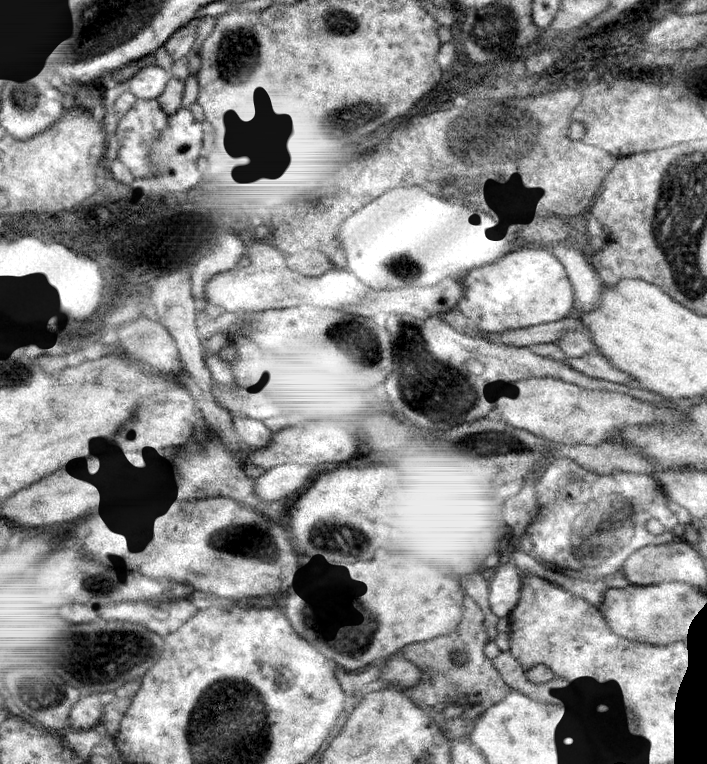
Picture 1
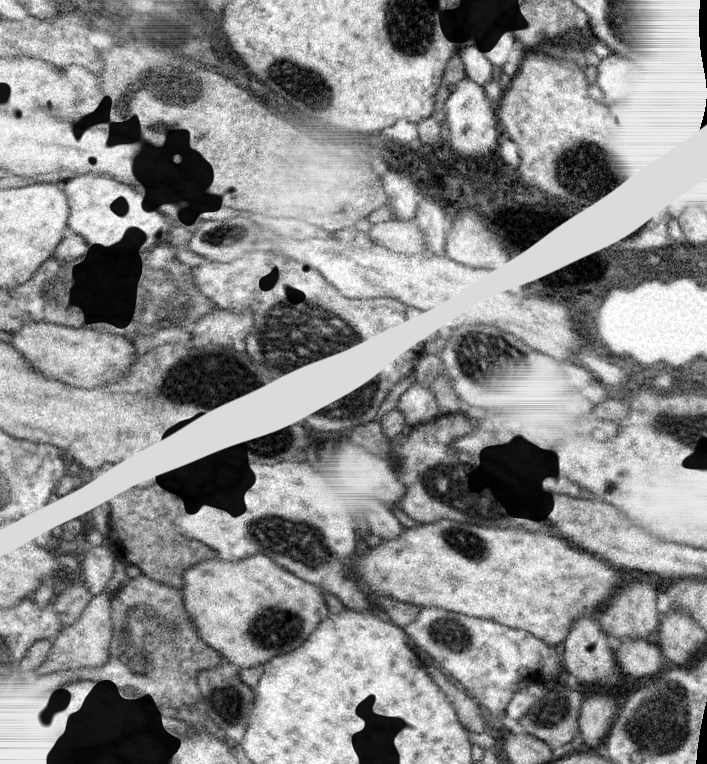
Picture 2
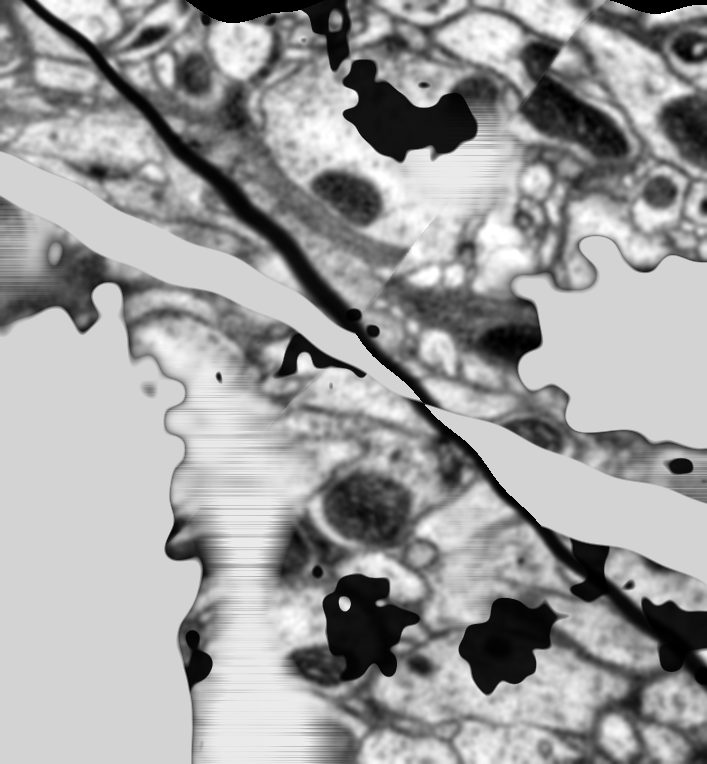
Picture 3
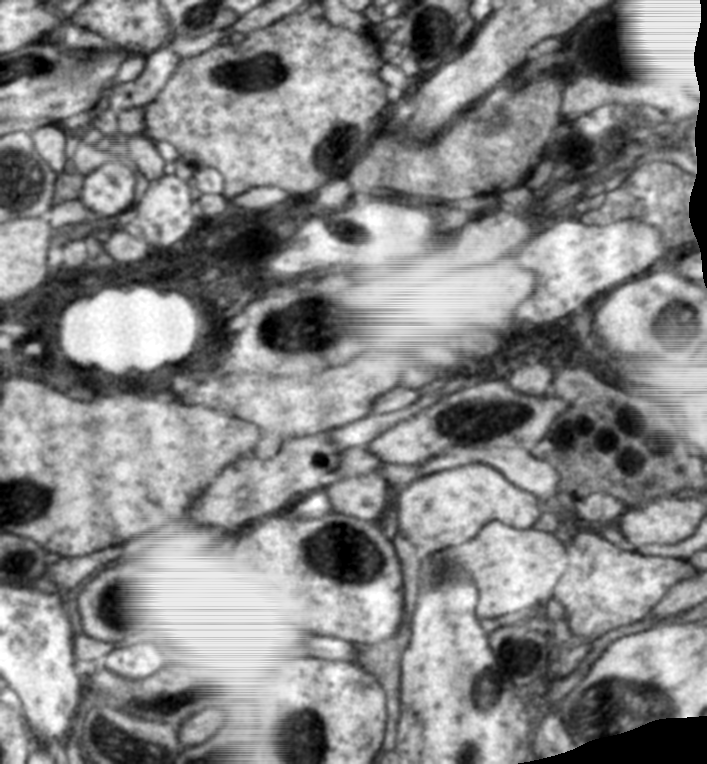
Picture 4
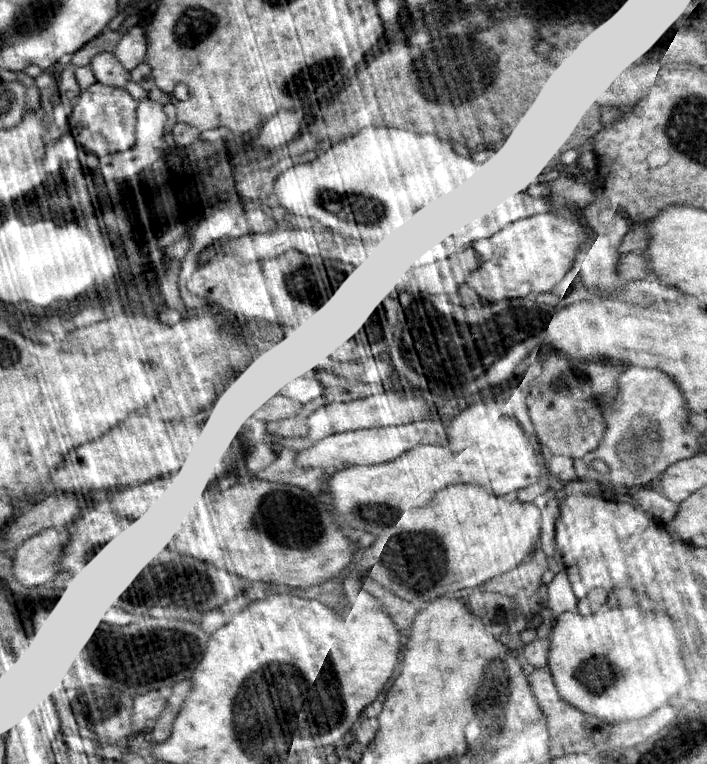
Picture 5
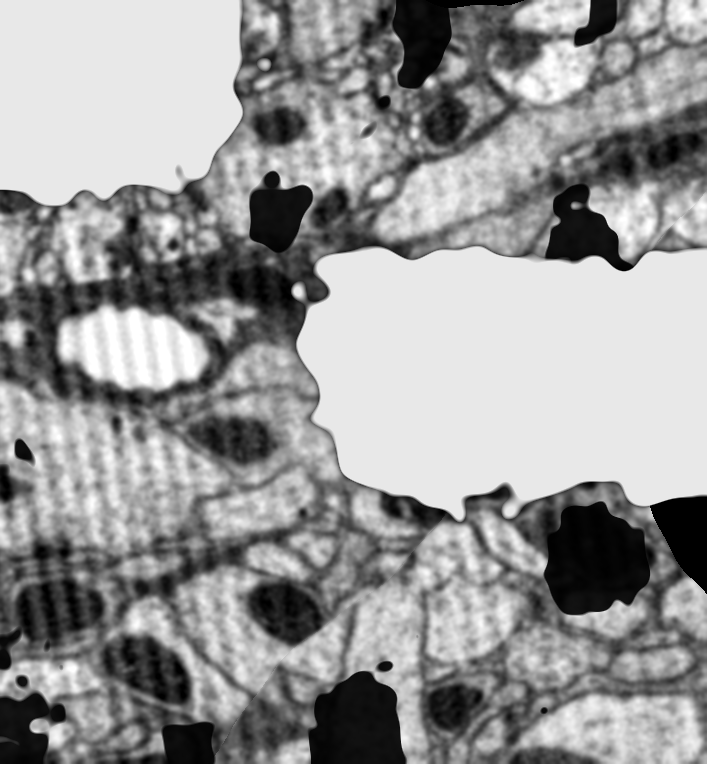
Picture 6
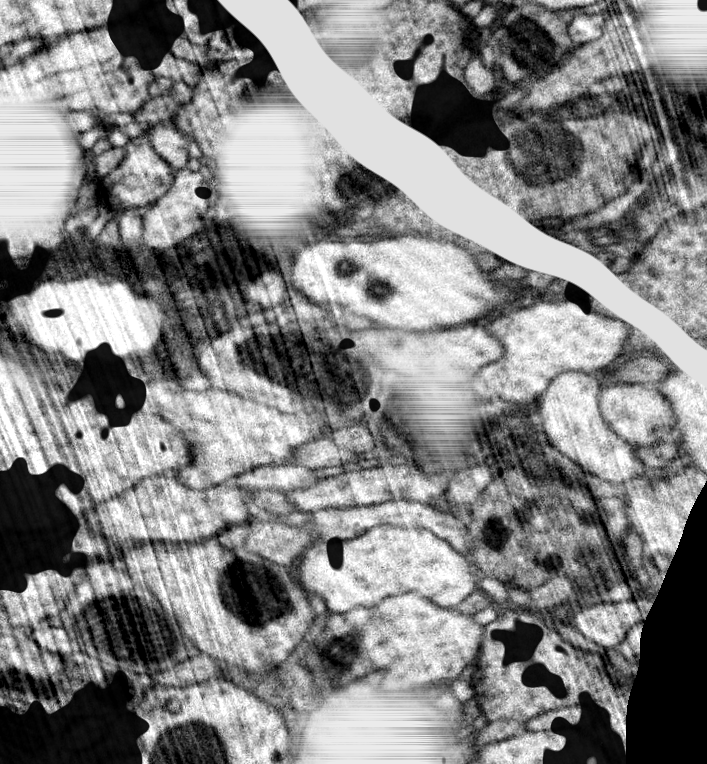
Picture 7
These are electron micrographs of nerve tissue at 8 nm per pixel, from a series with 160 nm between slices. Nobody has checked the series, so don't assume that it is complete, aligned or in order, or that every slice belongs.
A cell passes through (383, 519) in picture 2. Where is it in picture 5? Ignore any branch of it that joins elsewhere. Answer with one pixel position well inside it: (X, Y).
(374, 446)

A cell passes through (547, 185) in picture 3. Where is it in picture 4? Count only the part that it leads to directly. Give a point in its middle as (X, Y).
(143, 151)

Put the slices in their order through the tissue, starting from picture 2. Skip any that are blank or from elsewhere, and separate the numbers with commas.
2, 3, 1, 5, 7, 4, 6

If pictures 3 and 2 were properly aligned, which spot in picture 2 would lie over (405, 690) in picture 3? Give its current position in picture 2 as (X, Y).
(360, 570)

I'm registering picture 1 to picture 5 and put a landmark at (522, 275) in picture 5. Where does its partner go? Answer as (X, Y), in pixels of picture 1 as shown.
(526, 318)

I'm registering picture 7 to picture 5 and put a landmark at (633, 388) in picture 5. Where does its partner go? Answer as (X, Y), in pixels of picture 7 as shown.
(579, 528)

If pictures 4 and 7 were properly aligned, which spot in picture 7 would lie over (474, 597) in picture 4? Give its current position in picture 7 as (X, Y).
(397, 661)

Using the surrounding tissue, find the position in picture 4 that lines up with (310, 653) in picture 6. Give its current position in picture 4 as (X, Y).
(377, 625)

